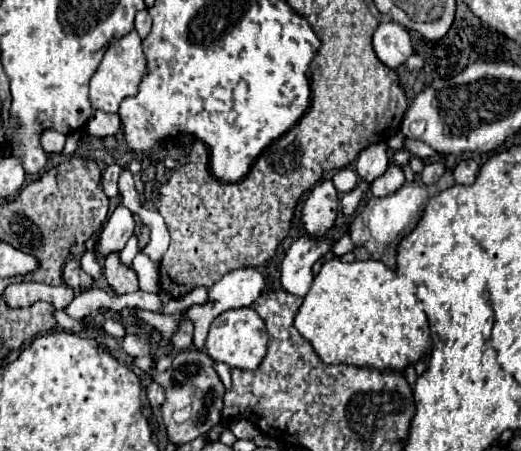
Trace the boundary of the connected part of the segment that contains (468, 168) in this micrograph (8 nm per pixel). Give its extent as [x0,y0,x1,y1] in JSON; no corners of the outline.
[453,159,479,185]

